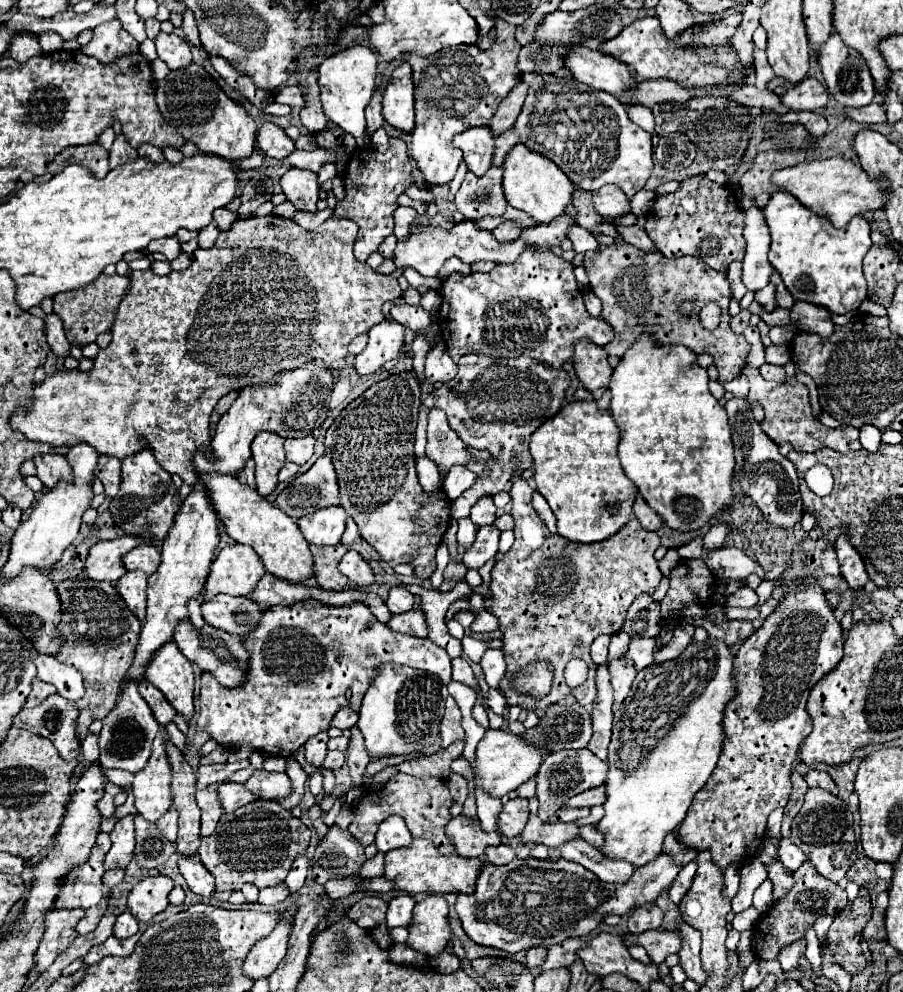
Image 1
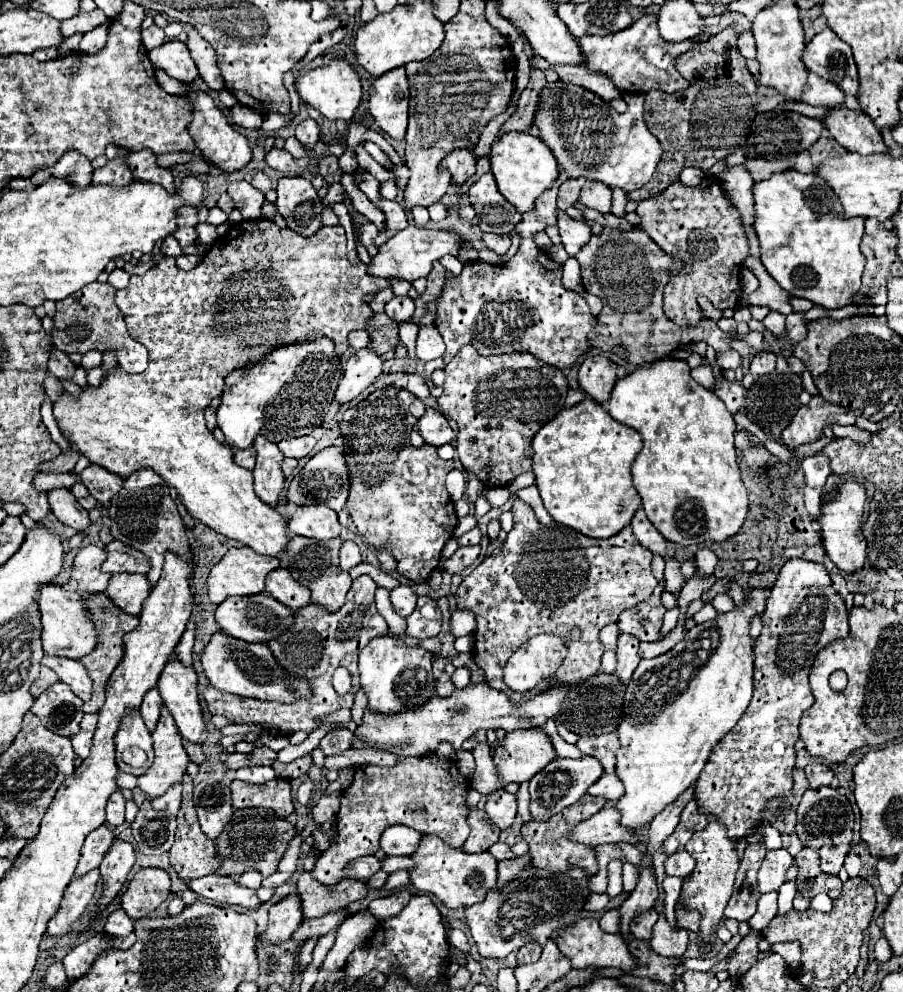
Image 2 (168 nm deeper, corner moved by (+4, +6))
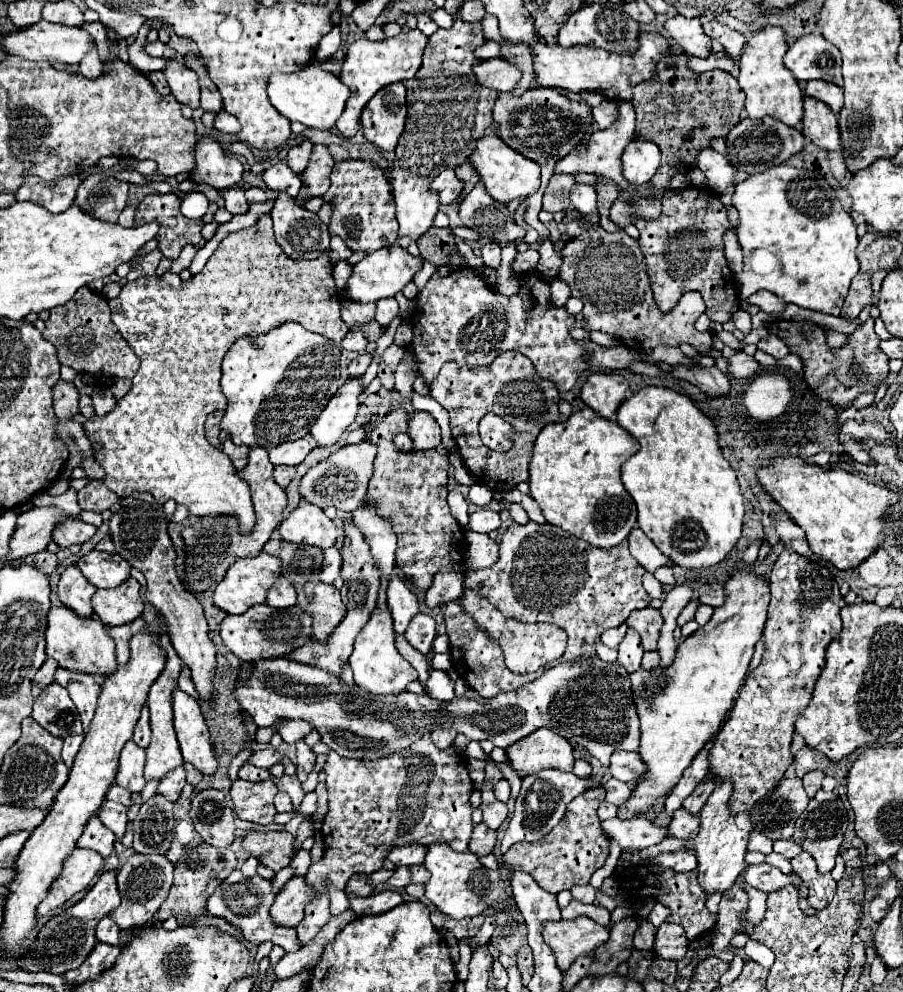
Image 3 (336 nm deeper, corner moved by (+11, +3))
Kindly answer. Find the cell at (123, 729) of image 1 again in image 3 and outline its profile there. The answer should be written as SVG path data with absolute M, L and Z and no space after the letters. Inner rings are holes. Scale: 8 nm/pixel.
M127 741L121 751L121 761L119 761L115 783L133 793L139 793L145 787L143 767L145 767L145 749L139 747L135 741Z

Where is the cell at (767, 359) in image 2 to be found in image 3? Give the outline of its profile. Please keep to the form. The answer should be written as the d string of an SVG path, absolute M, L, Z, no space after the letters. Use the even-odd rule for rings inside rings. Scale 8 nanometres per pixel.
M743 351L735 353L735 355L729 359L729 373L735 375L737 379L741 379L741 377L751 377L751 375L755 375L757 369L759 369L759 363L757 363L751 355L747 355L747 353L743 353Z

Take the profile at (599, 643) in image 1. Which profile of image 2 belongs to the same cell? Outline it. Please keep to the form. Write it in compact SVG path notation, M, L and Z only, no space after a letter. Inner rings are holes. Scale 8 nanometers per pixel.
M608 624L600 630L600 642L604 646L604 650L616 650L616 642L618 642L618 624Z

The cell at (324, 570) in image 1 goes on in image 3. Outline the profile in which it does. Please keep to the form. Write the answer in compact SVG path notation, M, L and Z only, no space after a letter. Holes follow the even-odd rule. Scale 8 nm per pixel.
M269 539L267 545L263 547L263 551L281 559L283 577L289 583L293 583L293 587L297 591L297 605L313 617L313 637L319 641L325 641L331 635L333 627L343 619L345 605L341 603L339 589L323 583L319 577L321 575L319 567L323 565L323 549L321 547L309 547L309 545L297 545L297 543L289 543L283 539Z

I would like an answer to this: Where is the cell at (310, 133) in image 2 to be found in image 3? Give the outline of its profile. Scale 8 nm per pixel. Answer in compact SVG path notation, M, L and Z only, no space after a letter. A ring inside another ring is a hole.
M303 141L295 147L289 149L289 155L287 155L287 165L295 171L295 173L303 173L307 163L309 163L309 157L311 157L311 141Z

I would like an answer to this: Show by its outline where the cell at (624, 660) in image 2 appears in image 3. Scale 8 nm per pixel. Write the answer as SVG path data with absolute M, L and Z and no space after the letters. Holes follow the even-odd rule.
M629 629L627 635L623 637L623 641L619 643L619 659L617 663L627 671L633 673L641 667L641 657L643 657L643 647L641 647L641 639L637 635L637 631Z

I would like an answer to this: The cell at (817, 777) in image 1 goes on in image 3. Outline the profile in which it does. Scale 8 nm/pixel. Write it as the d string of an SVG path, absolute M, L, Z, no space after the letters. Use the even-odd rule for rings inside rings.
M809 771L805 777L803 777L803 787L807 791L809 797L815 797L815 793L821 789L821 781L823 781L825 773L823 771Z

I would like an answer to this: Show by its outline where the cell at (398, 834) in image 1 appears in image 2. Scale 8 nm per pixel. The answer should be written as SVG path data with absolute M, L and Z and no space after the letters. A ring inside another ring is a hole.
M390 826L384 830L380 846L388 856L412 856L420 844L422 834L408 826Z

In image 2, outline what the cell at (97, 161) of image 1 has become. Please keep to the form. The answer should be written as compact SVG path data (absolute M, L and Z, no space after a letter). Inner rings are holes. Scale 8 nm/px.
M72 150L66 152L60 162L56 162L52 168L48 168L52 178L60 178L60 180L68 180L70 184L76 184L78 188L86 188L92 182L92 166L88 162L86 156L82 156L80 152Z

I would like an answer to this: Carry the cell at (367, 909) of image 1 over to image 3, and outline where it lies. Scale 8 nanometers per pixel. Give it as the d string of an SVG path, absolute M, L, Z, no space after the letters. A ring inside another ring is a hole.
M233 871L207 899L207 911L211 915L217 917L225 917L227 921L231 921L237 929L241 929L243 937L251 943L263 943L263 941L271 941L275 945L281 945L287 953L295 951L295 929L279 929L277 925L269 923L269 903L271 901L263 901L263 897L275 897L275 893L271 891L271 881L255 875L253 879L245 879L241 875L241 871Z

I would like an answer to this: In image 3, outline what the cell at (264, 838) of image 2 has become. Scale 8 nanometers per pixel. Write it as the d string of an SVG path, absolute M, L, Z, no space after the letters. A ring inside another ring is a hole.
M249 831L241 839L241 847L275 873L293 859L293 835L287 831Z

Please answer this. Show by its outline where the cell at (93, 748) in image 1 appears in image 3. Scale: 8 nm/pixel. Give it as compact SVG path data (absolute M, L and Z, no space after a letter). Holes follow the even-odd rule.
M69 735L69 737L65 737L65 741L63 741L63 761L65 761L65 765L69 765L69 767L73 765L81 743L83 743L83 735Z

